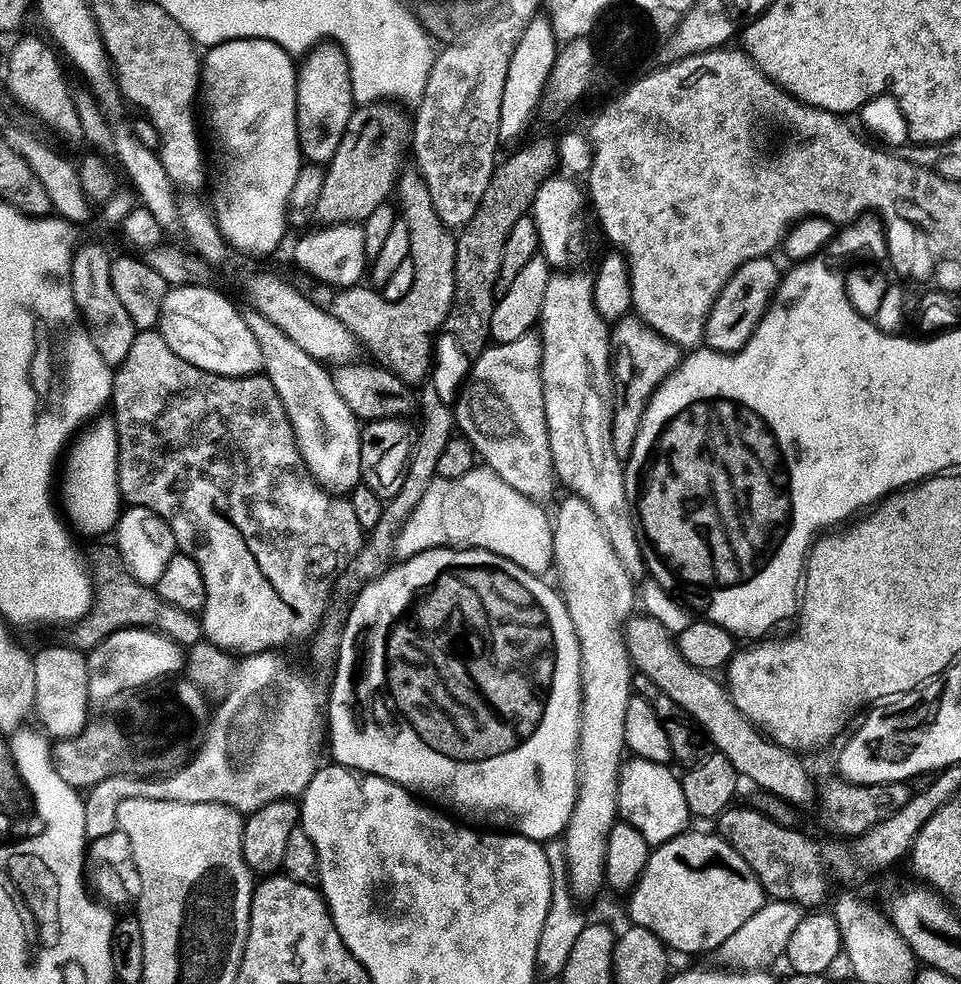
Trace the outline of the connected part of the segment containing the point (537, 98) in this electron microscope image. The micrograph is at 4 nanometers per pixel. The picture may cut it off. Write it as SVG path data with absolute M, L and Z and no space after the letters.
M533 15L525 26L517 44L511 49L509 72L502 96L498 135L501 141L516 139L526 128L537 106L541 105L558 51L558 41L547 15Z

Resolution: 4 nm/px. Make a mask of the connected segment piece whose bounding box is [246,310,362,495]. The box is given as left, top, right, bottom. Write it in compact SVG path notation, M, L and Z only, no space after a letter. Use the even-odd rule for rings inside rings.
M249 311L246 316L250 332L262 351L263 375L274 386L282 399L295 432L300 456L315 480L333 495L345 495L361 483L361 434L360 421L350 410L349 404L338 394L331 371L321 362L306 354L296 342L286 337L260 312Z

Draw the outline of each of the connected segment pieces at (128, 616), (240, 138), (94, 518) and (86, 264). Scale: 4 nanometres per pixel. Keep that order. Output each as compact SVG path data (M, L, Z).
M115 543L100 544L92 552L90 560L92 577L92 604L85 615L75 621L72 632L71 647L87 650L98 646L104 638L120 628L151 628L183 646L191 646L202 640L204 627L200 624L200 616L194 612L182 610L182 606L174 606L174 602L166 602L155 587L143 584L124 564L120 551Z
M249 38L247 40L227 40L226 42L222 42L221 44L211 45L203 53L202 56L202 67L200 70L200 91L198 93L199 99L204 100L204 112L202 108L202 116L208 119L208 128L212 131L212 144L216 147L216 181L212 184L212 200L210 199L210 209L212 215L215 217L215 223L217 227L220 229L221 235L224 236L225 240L227 240L228 244L231 245L233 249L236 248L240 252L253 252L256 256L264 256L267 252L272 252L276 247L279 246L280 243L284 240L284 227L289 227L290 221L288 219L288 199L290 198L290 190L294 190L294 182L298 178L298 174L300 173L300 169L302 167L302 153L300 151L300 139L298 138L298 134L296 133L296 73L298 71L297 65L292 64L293 57L289 52L285 50L280 44L275 44L273 40L258 40L255 38Z
M97 415L91 423L79 429L67 445L58 492L63 515L77 533L89 532L96 536L99 532L111 533L115 529L117 517L122 512L122 497L118 486L118 434L111 415Z
M84 244L73 251L72 277L70 286L74 294L76 310L84 326L90 334L90 342L98 346L98 354L109 366L119 366L130 354L130 342L134 342L137 329L134 322L130 322L130 314L126 314L118 294L114 294L114 286L110 278L113 257L100 244Z

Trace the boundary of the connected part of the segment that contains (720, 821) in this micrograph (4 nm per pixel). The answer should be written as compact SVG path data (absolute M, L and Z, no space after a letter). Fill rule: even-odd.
M729 806L715 821L715 831L742 856L757 876L765 893L773 900L791 900L807 906L820 906L828 896L828 872L816 844L808 836L779 824L779 819L765 814L755 806Z

